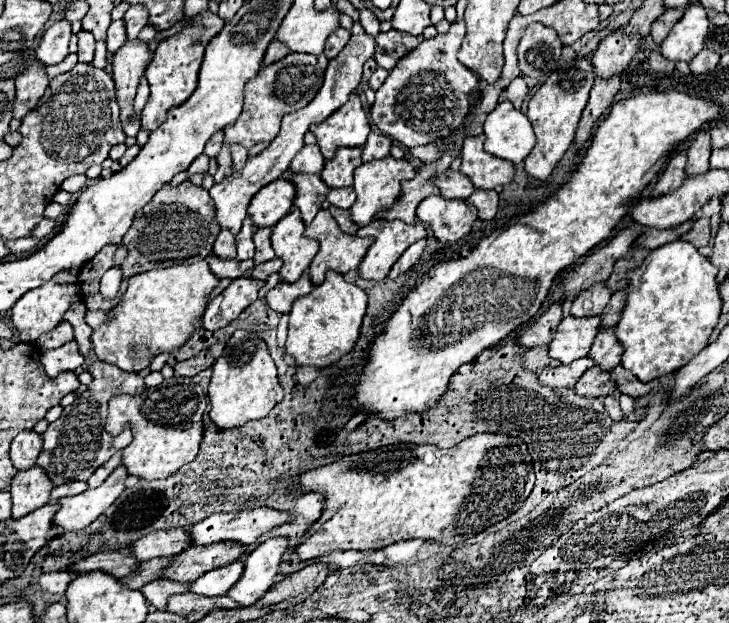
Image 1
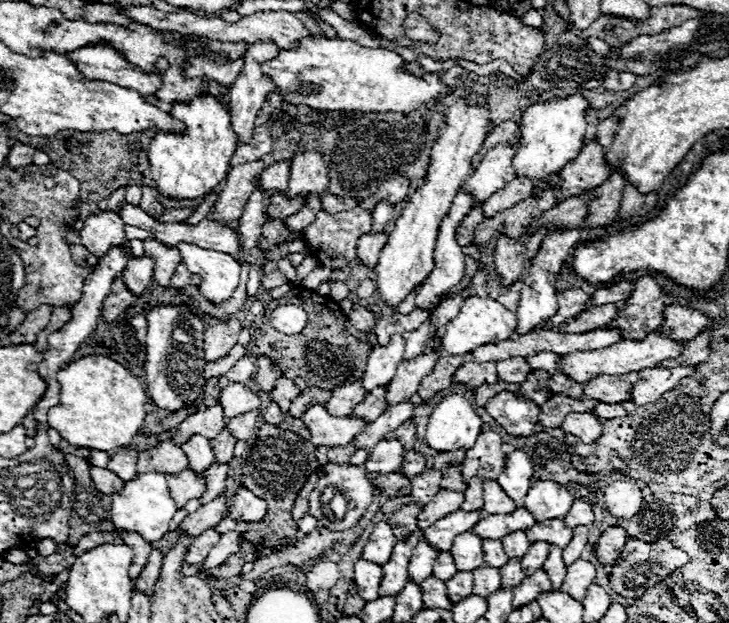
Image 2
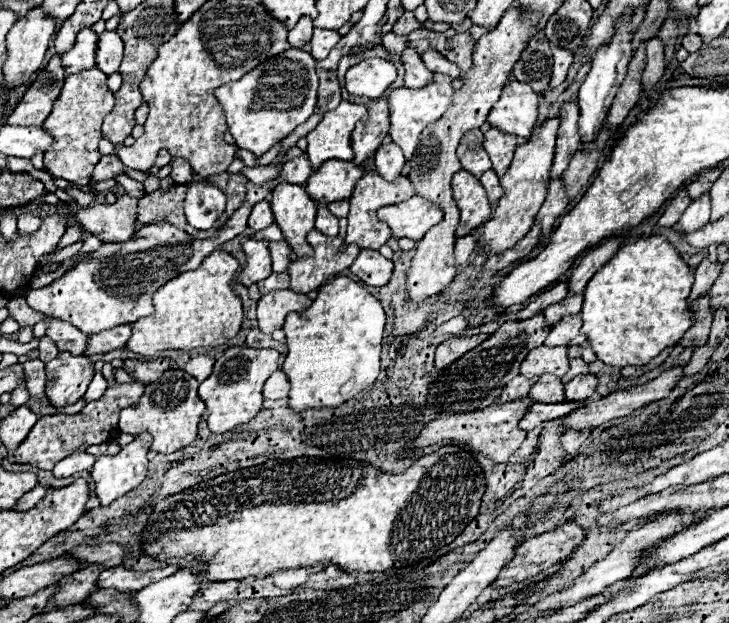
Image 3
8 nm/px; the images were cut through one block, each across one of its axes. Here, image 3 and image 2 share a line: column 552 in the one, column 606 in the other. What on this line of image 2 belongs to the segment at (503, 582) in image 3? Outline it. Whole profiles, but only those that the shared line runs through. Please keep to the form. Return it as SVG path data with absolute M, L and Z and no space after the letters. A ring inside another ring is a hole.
M610 526L600 538L598 538L598 546L594 546L596 550L596 558L604 564L604 566L612 566L618 558L620 558L620 550L624 548L628 540L628 532L620 526Z

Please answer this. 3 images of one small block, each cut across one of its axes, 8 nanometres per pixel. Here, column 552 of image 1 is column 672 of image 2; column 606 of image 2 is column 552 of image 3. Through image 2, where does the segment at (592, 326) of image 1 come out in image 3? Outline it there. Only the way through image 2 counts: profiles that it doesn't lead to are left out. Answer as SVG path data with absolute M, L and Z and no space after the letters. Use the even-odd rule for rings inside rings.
M540 346L526 356L526 360L520 366L520 374L526 378L542 376L542 374L554 374L554 376L564 376L568 372L568 348L566 346Z

